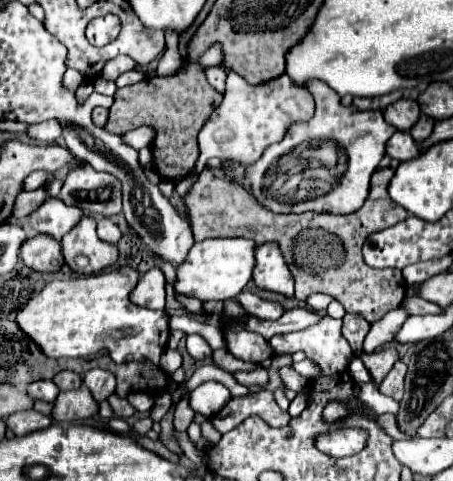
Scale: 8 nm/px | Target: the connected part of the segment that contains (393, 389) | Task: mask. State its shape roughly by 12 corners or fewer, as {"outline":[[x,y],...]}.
{"outline":[[397,360],[379,392],[399,402],[403,398],[405,362]]}

